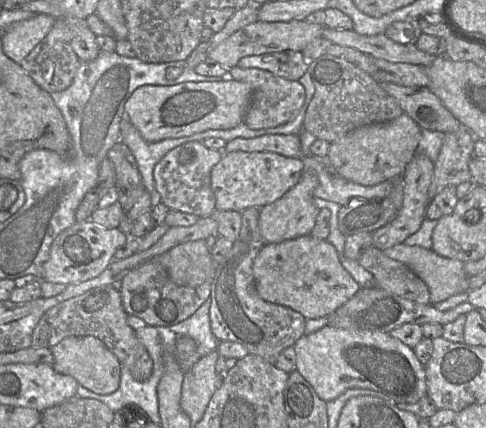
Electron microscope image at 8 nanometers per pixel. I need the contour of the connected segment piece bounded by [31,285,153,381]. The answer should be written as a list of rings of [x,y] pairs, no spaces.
[[[112,285],[100,286],[47,310],[33,331],[31,346],[51,349],[66,337],[94,336],[117,357],[120,365],[129,369],[136,380],[145,381],[152,374],[153,362],[135,330],[127,324],[127,317],[120,291]]]

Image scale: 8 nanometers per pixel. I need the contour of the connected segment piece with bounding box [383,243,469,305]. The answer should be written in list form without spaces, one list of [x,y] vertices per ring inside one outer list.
[[[397,244],[383,250],[384,254],[402,262],[429,288],[431,304],[466,292],[468,276],[464,262],[440,256],[432,249]]]

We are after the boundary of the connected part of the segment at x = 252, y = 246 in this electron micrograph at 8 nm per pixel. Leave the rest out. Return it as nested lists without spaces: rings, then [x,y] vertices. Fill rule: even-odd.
[[[250,207],[241,212],[241,229],[231,250],[216,264],[210,293],[210,324],[219,341],[237,342],[248,352],[275,365],[279,354],[304,335],[306,318],[299,312],[263,300],[257,293],[253,262],[265,242],[259,230],[260,208]]]

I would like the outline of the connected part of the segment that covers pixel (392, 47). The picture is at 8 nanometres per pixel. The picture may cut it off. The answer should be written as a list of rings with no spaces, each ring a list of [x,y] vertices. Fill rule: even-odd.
[[[324,27],[322,37],[333,44],[356,48],[373,58],[381,58],[394,63],[410,63],[428,66],[436,55],[421,51],[415,44],[401,44],[385,33],[367,36],[352,30],[339,30]]]

